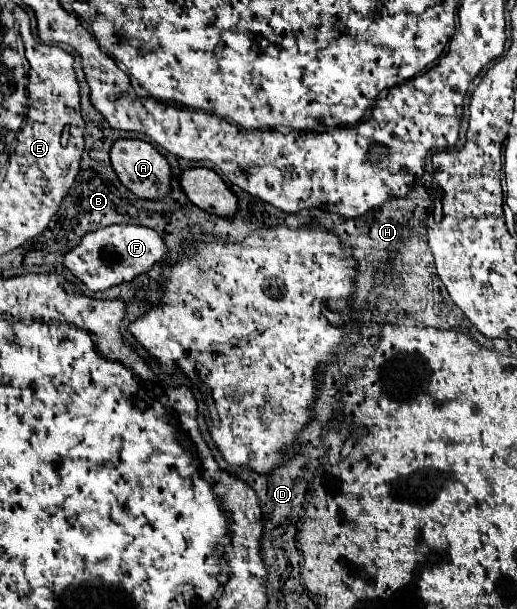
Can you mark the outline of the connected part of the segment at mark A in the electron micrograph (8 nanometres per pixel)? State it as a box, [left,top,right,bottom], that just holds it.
[110,139,172,201]

